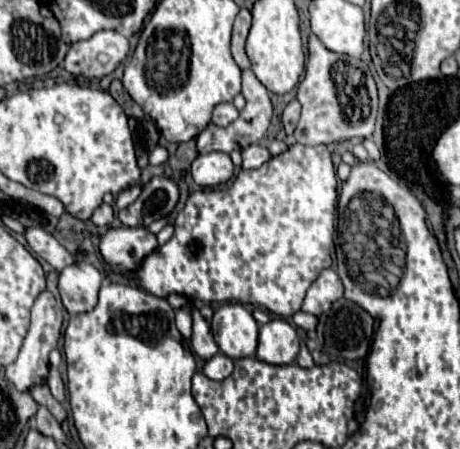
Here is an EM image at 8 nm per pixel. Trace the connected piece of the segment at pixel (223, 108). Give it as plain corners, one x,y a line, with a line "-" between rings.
221,103
215,107
213,111
213,123
219,125
219,127
225,127
229,125
231,121
235,121
239,117
239,111
235,109
233,103

